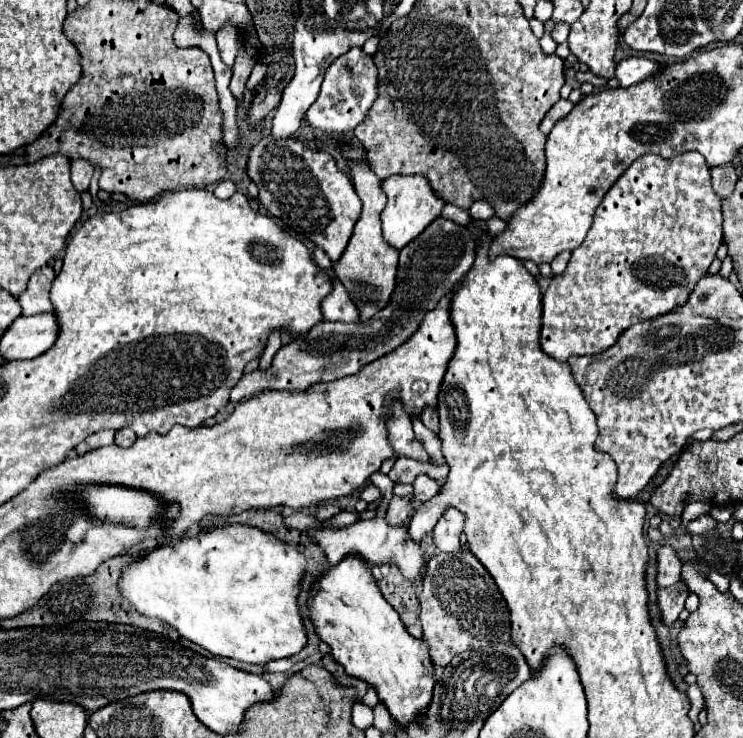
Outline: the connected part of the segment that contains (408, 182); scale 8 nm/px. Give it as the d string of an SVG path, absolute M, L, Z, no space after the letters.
M420 174L414 176L390 176L382 182L382 188L388 196L388 204L382 212L382 228L384 228L384 238L388 244L394 248L404 248L408 242L412 242L418 234L424 232L424 228L434 222L444 208L444 200L432 190L428 180Z

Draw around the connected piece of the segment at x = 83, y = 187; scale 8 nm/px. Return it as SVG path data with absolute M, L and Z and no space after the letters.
M72 158L70 168L72 168L72 182L74 182L76 190L86 192L88 184L90 184L90 178L92 178L92 172L94 172L92 164L84 158Z

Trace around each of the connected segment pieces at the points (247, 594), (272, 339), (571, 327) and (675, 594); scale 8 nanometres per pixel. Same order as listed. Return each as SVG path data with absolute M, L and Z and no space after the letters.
M232 524L216 526L196 536L186 534L182 540L166 540L162 546L146 552L138 562L126 566L120 590L140 614L170 624L182 638L206 648L212 656L264 666L272 660L298 654L308 642L308 632L298 610L300 582L306 574L306 560L294 546L258 528Z
M274 330L268 339L268 344L263 352L262 358L259 362L259 369L266 370L271 365L275 353L281 347L281 333L279 330Z
M690 152L690 154L680 154L678 158L662 158L656 154L644 154L642 158L634 160L630 164L630 168L626 170L626 174L622 174L622 178L618 182L614 182L614 186L606 192L602 204L598 206L596 214L594 214L594 224L590 228L590 232L586 234L582 246L578 246L572 252L572 260L566 268L566 272L562 276L554 276L546 294L542 296L542 330L540 330L540 346L542 350L552 356L554 360L562 360L566 362L570 356L594 356L600 354L602 350L608 350L610 346L614 346L614 342L618 342L620 334L624 330L628 330L630 326L668 314L680 306L686 304L686 298L692 294L694 286L698 284L700 278L704 278L704 274L708 272L708 266L712 264L712 260L716 258L716 250L722 244L722 208L720 208L720 196L714 192L712 188L712 180L710 180L710 168L706 166L706 160L702 158L702 154L698 152Z
M680 582L658 590L658 604L660 604L666 626L670 626L678 620L678 614L684 610L684 602L686 602L688 594L690 594L690 590L686 586L682 586Z

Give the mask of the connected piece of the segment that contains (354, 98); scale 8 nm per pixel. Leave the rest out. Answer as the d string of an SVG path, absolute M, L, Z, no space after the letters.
M354 48L344 56L336 58L332 66L326 70L320 96L308 108L306 120L310 122L310 126L320 128L326 134L346 136L366 118L366 112L376 100L376 86L378 86L378 74L372 56L366 56L360 48Z

